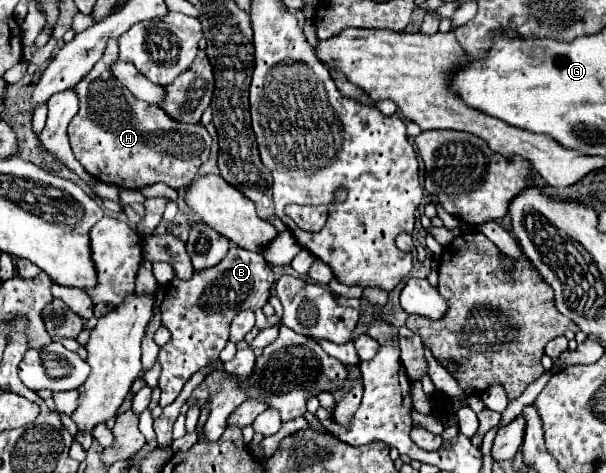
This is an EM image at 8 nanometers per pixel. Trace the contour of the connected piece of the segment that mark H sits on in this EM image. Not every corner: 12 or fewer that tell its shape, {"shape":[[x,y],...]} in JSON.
{"shape":[[117,41],[77,83],[73,155],[97,181],[181,189],[209,159],[201,123],[113,79]]}

